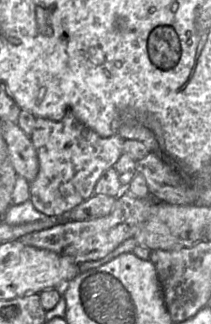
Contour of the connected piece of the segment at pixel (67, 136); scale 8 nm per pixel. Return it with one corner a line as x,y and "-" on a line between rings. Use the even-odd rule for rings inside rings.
68,112
60,121
36,118
29,137
39,162
38,174
30,183
29,200
49,218
66,215
94,195
94,187
101,175
113,167
123,154
123,138
101,137

